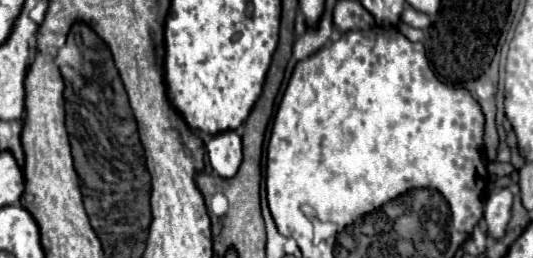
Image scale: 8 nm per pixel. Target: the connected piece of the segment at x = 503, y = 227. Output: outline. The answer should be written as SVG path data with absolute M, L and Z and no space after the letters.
M497 189L489 195L485 205L485 223L487 223L487 235L493 239L501 239L507 231L507 223L511 219L511 205L513 195L509 189Z

